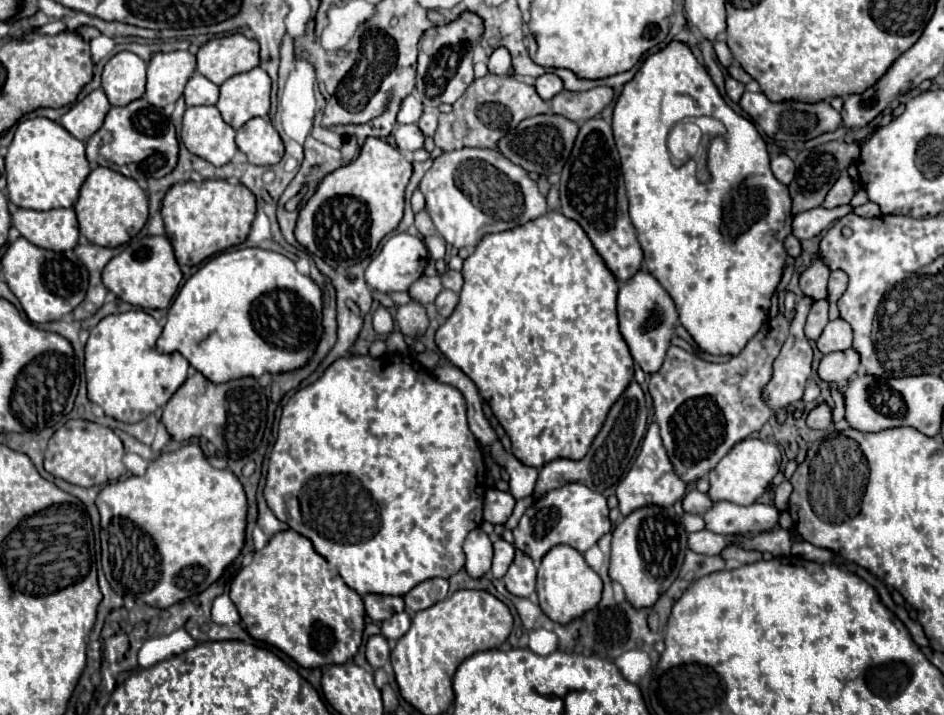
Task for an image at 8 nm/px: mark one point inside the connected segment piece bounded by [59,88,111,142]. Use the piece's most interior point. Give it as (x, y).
(84, 119)

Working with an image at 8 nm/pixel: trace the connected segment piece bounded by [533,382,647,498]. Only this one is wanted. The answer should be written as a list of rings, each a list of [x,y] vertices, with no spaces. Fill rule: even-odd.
[[[631,382],[629,388],[621,394],[621,398],[611,406],[609,416],[607,416],[601,432],[597,434],[591,450],[587,452],[587,456],[583,460],[577,460],[577,462],[559,458],[559,460],[553,460],[547,466],[543,466],[539,470],[539,480],[537,480],[533,496],[541,498],[549,490],[561,488],[561,486],[571,484],[571,482],[579,482],[579,484],[595,490],[595,492],[605,492],[607,488],[619,484],[619,480],[627,474],[627,470],[631,466],[631,460],[637,452],[637,446],[641,444],[641,440],[645,436],[645,430],[647,430],[645,396],[643,396],[643,390],[639,388],[639,384]]]

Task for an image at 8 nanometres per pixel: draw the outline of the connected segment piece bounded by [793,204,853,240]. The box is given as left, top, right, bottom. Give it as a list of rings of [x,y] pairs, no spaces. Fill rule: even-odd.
[[[849,204],[845,206],[839,206],[839,208],[833,208],[833,210],[827,210],[823,206],[819,208],[813,208],[813,210],[807,210],[807,212],[801,212],[793,218],[793,234],[799,238],[799,240],[805,240],[805,238],[813,238],[817,236],[821,230],[825,230],[829,224],[833,224],[835,220],[847,216],[853,208]]]

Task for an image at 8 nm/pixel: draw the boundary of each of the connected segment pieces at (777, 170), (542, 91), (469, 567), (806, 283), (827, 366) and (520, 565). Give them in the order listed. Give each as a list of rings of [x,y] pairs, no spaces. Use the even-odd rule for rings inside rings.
[[[779,154],[771,160],[771,168],[773,168],[773,174],[775,178],[781,182],[781,184],[789,184],[793,180],[793,174],[795,174],[795,164],[793,160],[787,156],[787,154]]]
[[[543,74],[535,80],[535,90],[543,100],[553,100],[555,94],[559,94],[563,90],[563,82],[559,76],[555,74]]]
[[[471,530],[465,544],[463,552],[467,556],[465,570],[471,578],[481,578],[491,570],[491,558],[493,558],[493,542],[491,538],[481,530]]]
[[[815,258],[813,264],[801,274],[799,286],[803,290],[805,296],[813,298],[813,300],[827,300],[827,278],[829,278],[829,268]]]
[[[853,348],[837,354],[827,354],[823,356],[819,364],[819,378],[829,384],[843,384],[847,382],[855,372],[859,370],[859,358]]]
[[[517,552],[511,568],[503,576],[503,584],[513,596],[529,598],[535,592],[535,572],[537,568],[531,558],[525,558],[525,554]]]

